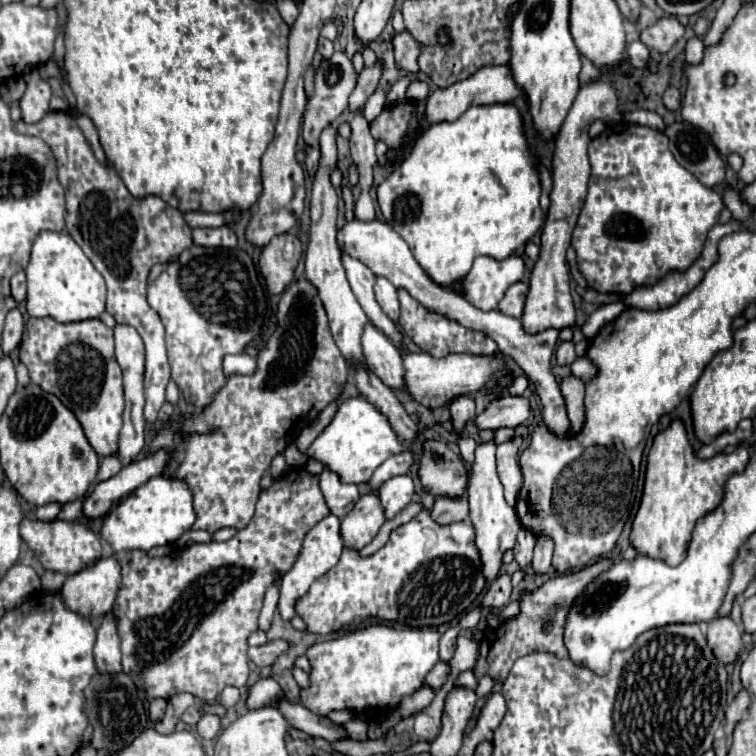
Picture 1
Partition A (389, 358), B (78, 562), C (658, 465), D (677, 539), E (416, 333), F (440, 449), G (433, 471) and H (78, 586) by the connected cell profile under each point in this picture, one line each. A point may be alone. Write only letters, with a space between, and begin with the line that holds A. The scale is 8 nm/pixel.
A
B
C D
E
F G
H

